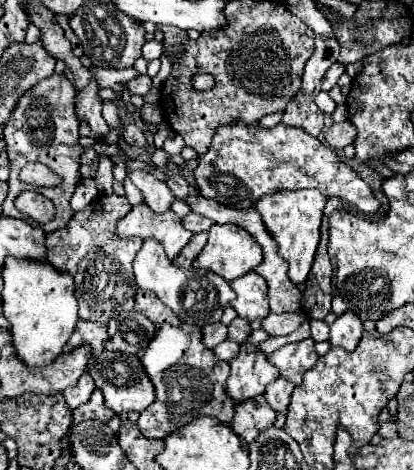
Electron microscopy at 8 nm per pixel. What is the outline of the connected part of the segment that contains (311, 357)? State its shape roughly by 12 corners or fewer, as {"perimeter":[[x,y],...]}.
{"perimeter":[[314,340],[288,344],[268,356],[268,362],[302,382],[306,370],[318,362]]}

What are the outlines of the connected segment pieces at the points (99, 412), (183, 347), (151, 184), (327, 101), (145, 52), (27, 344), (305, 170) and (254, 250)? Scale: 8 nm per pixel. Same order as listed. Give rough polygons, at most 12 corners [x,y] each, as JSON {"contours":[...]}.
{"contours":[[[94,390],[88,404],[72,410],[72,426],[86,420],[110,422],[114,412]],[[138,290],[156,326],[140,362],[156,400],[138,418],[168,438],[200,416],[230,424],[230,364],[202,332]],[[130,172],[144,202],[156,214],[172,206],[174,194],[148,172]],[[320,92],[316,98],[318,108],[324,114],[332,114],[336,110],[334,100]],[[158,40],[146,42],[142,56],[146,60],[160,58],[164,50]],[[6,258],[16,356],[44,368],[76,328],[72,276]],[[220,126],[194,170],[236,210],[316,188],[366,214],[370,186],[300,128]],[[214,224],[194,268],[228,282],[262,262],[262,248],[234,224]]]}

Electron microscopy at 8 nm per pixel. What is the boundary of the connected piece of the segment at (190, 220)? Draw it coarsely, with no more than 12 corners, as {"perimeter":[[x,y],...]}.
{"perimeter":[[190,212],[182,218],[186,230],[206,232],[214,222]]}

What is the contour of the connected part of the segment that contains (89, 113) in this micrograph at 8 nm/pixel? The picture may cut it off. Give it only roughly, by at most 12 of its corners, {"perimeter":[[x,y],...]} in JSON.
{"perimeter":[[92,80],[76,94],[76,118],[106,138],[110,124],[102,116],[102,98]]}

